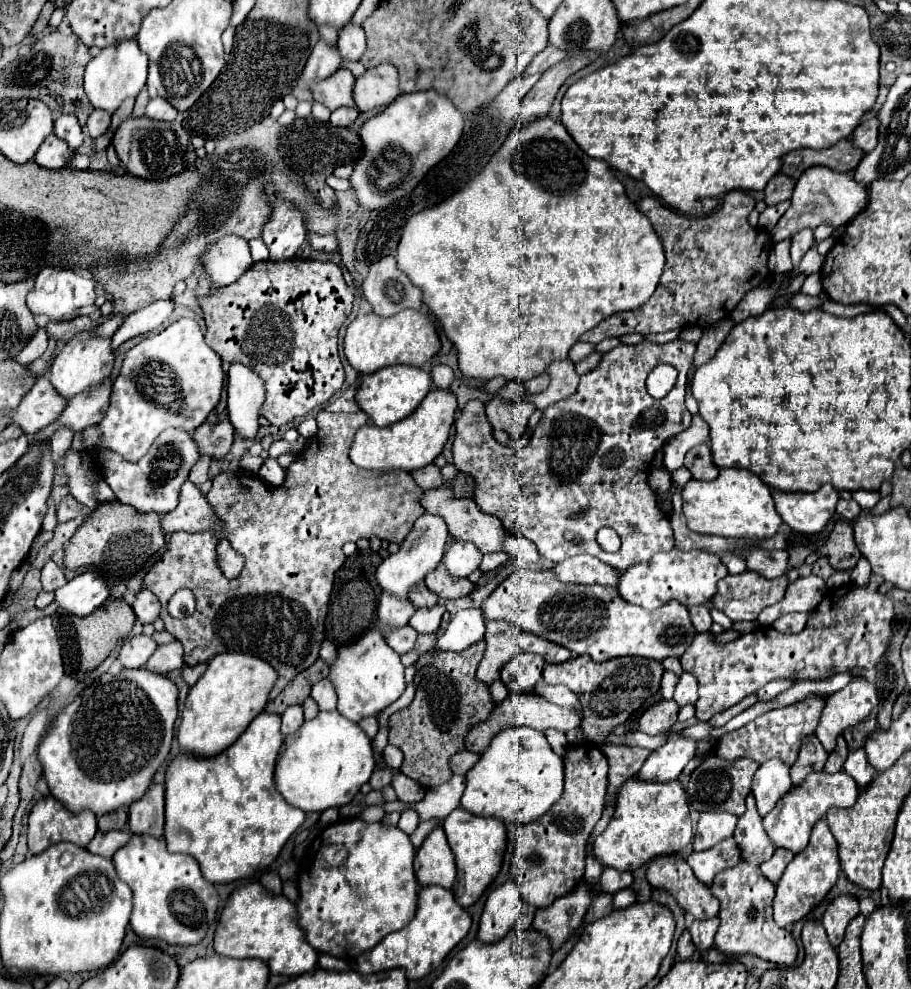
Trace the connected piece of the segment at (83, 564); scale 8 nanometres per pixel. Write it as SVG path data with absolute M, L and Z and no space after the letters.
M119 501L101 503L71 537L69 547L65 549L65 567L93 569L105 579L125 579L143 571L143 565L147 565L151 555L163 547L165 535L155 513L139 515L137 509Z

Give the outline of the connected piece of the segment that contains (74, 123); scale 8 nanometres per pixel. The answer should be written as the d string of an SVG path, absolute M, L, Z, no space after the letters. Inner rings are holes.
M59 115L55 119L55 131L59 139L63 139L71 151L75 151L83 143L83 131L75 115Z

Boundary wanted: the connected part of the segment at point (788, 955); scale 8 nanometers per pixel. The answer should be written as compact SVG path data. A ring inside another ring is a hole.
M741 861L739 865L725 869L723 873L715 875L711 885L711 893L719 899L719 931L715 935L715 947L725 957L741 957L741 955L755 955L763 961L773 963L775 967L791 967L797 959L797 945L791 937L789 929L781 929L773 921L773 897L775 885L759 873L757 865L749 865Z

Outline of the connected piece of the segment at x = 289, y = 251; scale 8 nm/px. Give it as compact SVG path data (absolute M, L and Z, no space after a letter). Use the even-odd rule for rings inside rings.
M267 185L269 201L273 205L273 217L263 227L263 241L269 247L271 261L287 261L297 255L307 239L307 229L299 209L291 207L281 197L273 195L273 187Z

